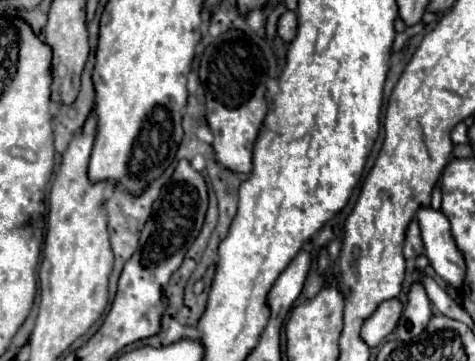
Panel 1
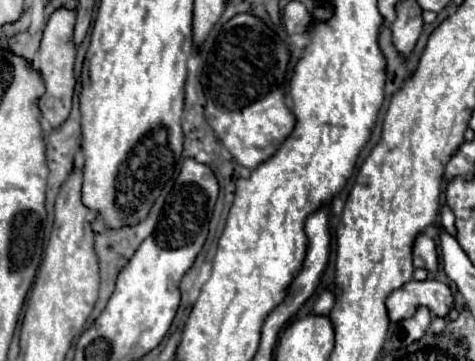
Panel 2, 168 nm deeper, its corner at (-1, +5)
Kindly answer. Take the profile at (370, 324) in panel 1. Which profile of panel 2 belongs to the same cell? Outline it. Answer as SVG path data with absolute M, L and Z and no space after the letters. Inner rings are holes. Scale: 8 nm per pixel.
M427 278L423 282L411 280L387 298L391 322L411 318L417 312L417 306L425 306L433 316L445 318L455 306L455 296L447 284Z

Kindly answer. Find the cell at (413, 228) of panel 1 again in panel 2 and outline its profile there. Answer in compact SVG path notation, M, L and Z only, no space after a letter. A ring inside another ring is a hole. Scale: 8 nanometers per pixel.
M419 234L415 240L413 248L413 264L415 268L423 268L429 274L433 274L439 266L439 254L437 254L437 244L433 242L431 236Z

